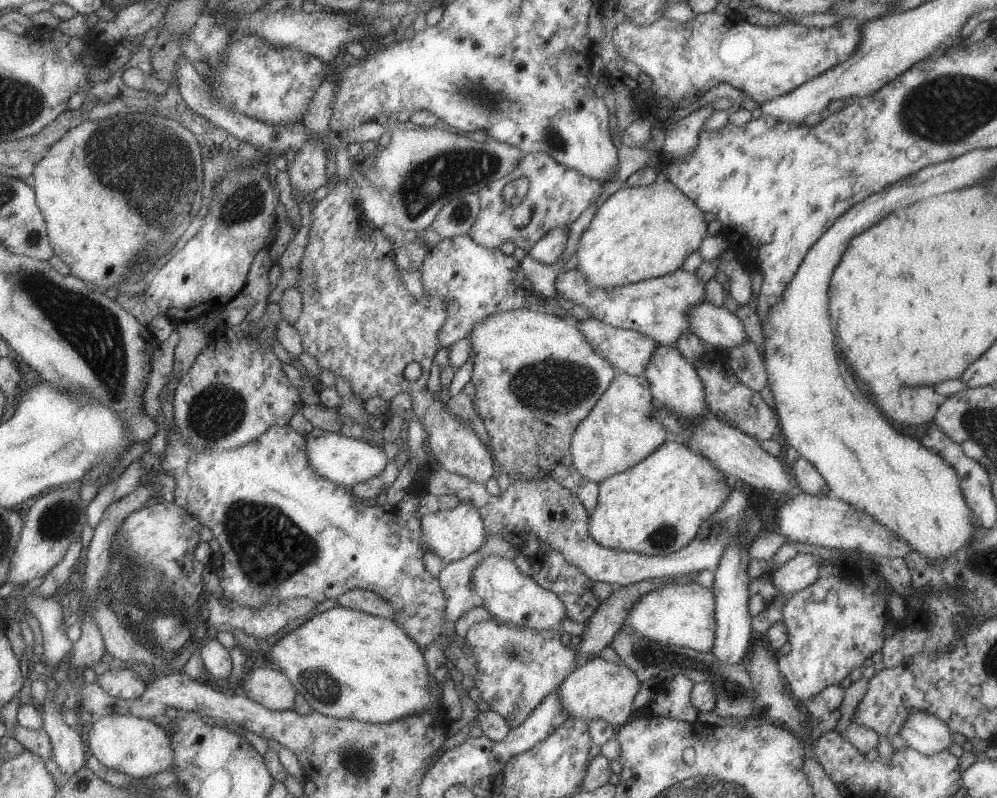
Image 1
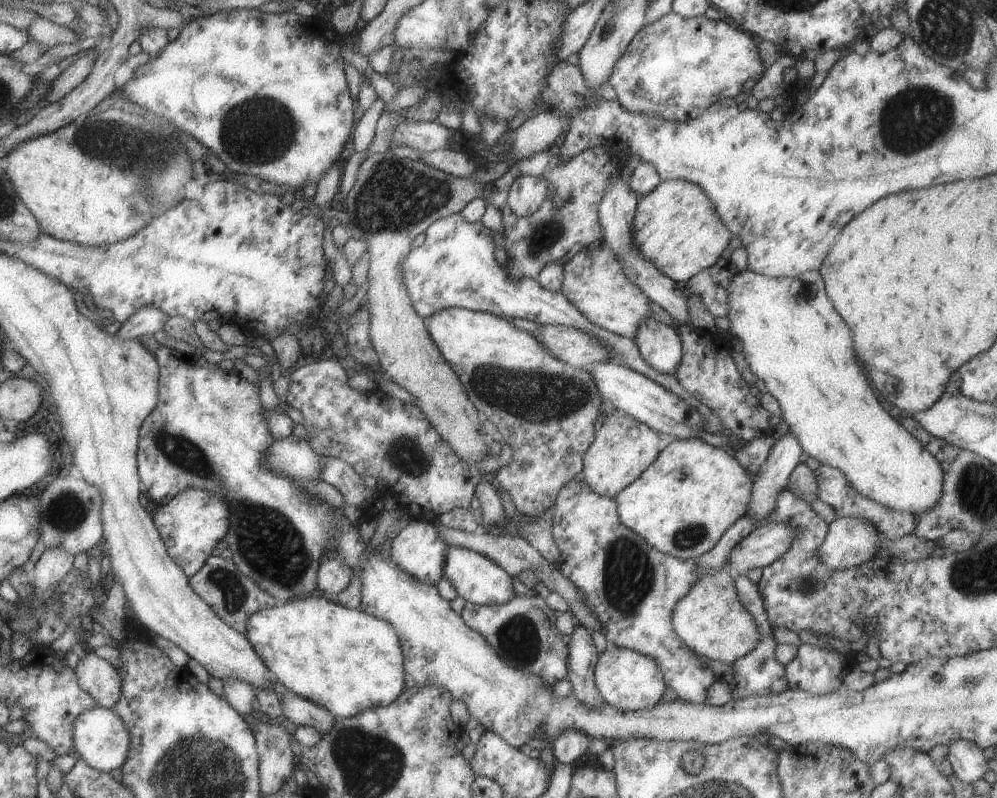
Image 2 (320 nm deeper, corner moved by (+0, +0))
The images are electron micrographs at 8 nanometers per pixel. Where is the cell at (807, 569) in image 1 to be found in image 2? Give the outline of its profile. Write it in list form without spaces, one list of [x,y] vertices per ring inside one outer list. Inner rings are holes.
[[[835,517],[827,524],[825,539],[817,548],[817,560],[829,570],[864,564],[879,549],[879,533],[867,520]]]

